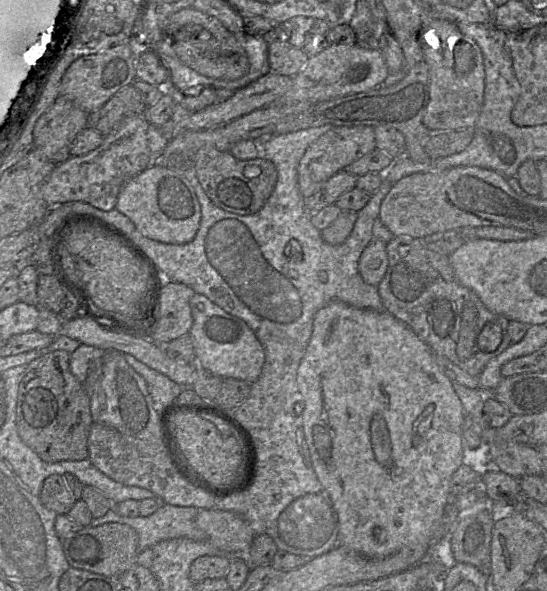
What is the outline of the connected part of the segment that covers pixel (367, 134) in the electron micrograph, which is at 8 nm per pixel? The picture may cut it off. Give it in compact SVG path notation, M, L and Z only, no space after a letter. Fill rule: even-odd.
M336 126L331 128L307 147L298 164L300 193L304 198L310 197L331 176L375 149L373 126Z

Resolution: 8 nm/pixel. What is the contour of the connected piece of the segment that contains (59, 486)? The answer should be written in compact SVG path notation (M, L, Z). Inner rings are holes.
M53 474L47 477L40 491L42 504L58 515L67 514L77 499L67 486L62 475Z

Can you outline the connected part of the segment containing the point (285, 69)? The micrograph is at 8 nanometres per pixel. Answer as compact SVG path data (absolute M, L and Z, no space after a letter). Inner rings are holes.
M286 42L268 44L268 60L272 73L293 77L307 64L309 55L303 48Z

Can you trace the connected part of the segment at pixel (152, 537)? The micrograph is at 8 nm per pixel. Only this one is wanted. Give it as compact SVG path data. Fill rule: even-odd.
M163 504L148 517L126 517L120 515L115 507L100 518L93 518L90 526L117 522L132 527L138 535L139 553L155 544L175 538L188 538L188 528L193 524L199 509Z

